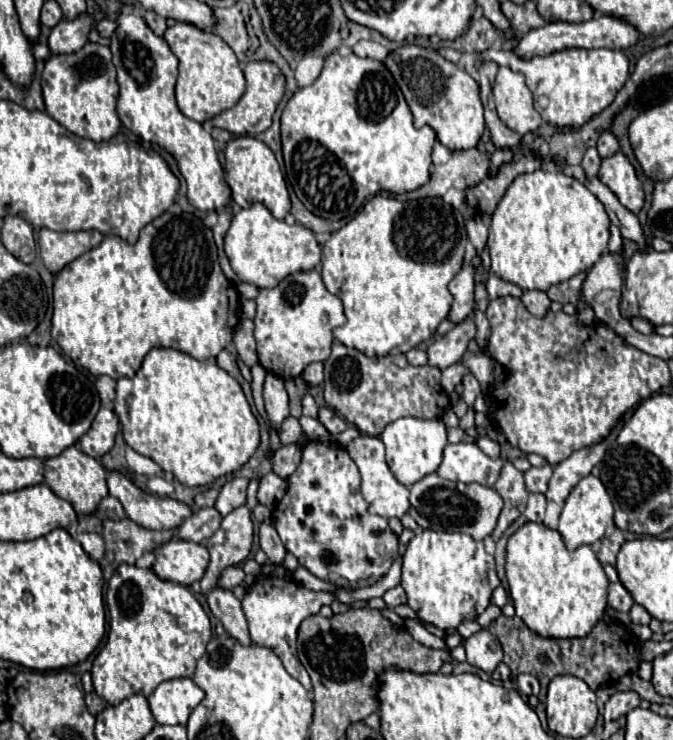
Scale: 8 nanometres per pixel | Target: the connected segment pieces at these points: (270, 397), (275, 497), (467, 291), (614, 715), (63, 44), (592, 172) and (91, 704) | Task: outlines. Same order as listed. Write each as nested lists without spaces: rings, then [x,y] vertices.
[[[269,370],[263,382],[263,400],[265,400],[265,410],[269,414],[269,422],[275,428],[281,428],[281,422],[285,420],[285,416],[289,416],[289,398],[283,386],[283,378]]]
[[[269,472],[259,480],[257,502],[267,508],[273,508],[283,498],[283,492],[287,492],[287,480]]]
[[[463,264],[461,272],[449,284],[449,292],[455,298],[451,312],[449,312],[449,320],[453,324],[459,324],[459,320],[463,320],[467,316],[467,312],[471,312],[471,308],[475,304],[473,290],[475,290],[475,282],[471,276],[471,264]]]
[[[615,692],[607,702],[605,702],[605,712],[603,718],[605,720],[617,720],[621,716],[625,716],[627,712],[631,712],[633,708],[637,708],[641,702],[637,692]]]
[[[83,12],[75,20],[63,18],[49,36],[49,48],[53,54],[59,52],[77,52],[89,38],[89,30],[93,28],[93,16]]]
[[[597,148],[587,150],[585,156],[583,156],[583,160],[581,160],[581,168],[583,168],[583,172],[587,174],[587,182],[597,176],[599,166],[601,166],[601,158],[599,158],[599,154],[597,154]]]
[[[91,692],[91,694],[87,694],[85,696],[85,704],[87,704],[87,710],[95,716],[95,714],[99,714],[105,706],[107,706],[107,702],[105,700],[101,700],[95,692]]]

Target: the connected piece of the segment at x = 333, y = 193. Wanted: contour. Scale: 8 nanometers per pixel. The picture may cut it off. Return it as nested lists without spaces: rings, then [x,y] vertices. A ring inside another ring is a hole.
[[[353,52],[329,54],[319,78],[299,88],[281,114],[281,144],[287,180],[303,206],[325,220],[355,216],[365,200],[381,190],[403,194],[423,186],[429,180],[431,148],[435,140],[435,132],[429,126],[413,126],[413,114],[391,72],[387,72],[381,62],[359,58]]]

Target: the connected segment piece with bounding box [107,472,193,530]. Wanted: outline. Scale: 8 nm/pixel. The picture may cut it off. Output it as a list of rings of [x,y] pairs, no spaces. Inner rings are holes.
[[[109,472],[107,486],[109,494],[123,504],[127,516],[135,524],[149,530],[177,528],[185,518],[193,514],[193,510],[187,504],[175,498],[157,498],[155,494],[137,488],[119,472]]]

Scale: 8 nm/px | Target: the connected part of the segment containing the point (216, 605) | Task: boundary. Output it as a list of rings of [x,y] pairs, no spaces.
[[[215,588],[207,594],[207,602],[209,608],[213,612],[213,616],[223,624],[225,632],[235,638],[241,646],[251,646],[251,636],[247,630],[247,620],[241,608],[241,602],[233,596],[231,590],[223,590],[223,588]]]

